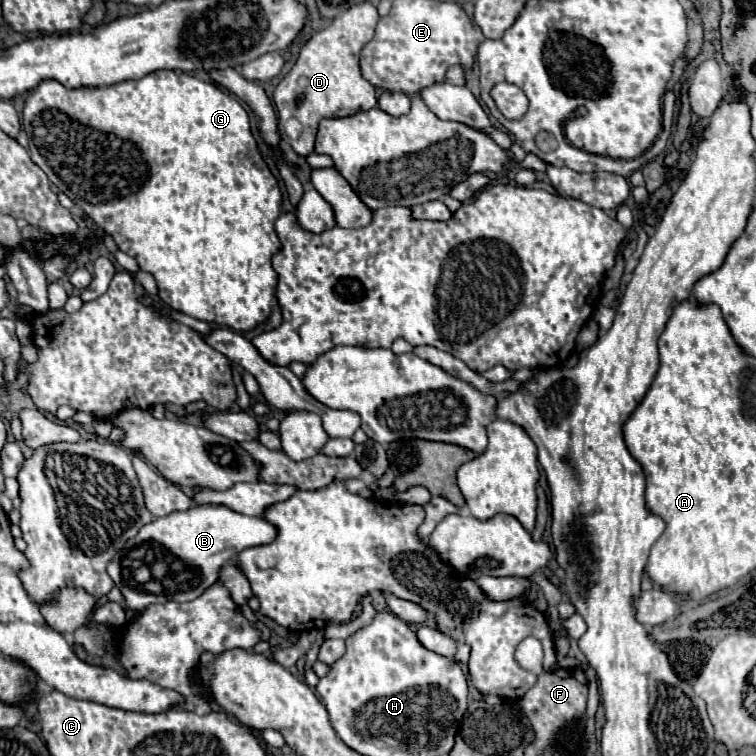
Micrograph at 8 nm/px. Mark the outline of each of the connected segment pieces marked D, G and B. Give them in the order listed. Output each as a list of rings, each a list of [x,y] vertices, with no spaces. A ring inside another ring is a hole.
[[[361,3],[331,21],[331,25],[319,33],[315,33],[301,49],[291,71],[281,79],[273,93],[273,101],[279,113],[281,137],[295,149],[297,155],[305,157],[313,151],[317,125],[323,117],[347,117],[357,111],[367,111],[377,107],[377,95],[371,83],[361,77],[359,69],[359,53],[361,47],[371,41],[375,33],[375,25],[379,21],[379,13],[375,5]],[[287,119],[299,119],[303,125],[303,133],[299,139],[289,139],[285,133]]]
[[[155,71],[145,75],[143,79],[123,81],[109,87],[67,89],[57,81],[43,81],[33,89],[29,99],[25,101],[23,131],[29,137],[29,155],[33,163],[39,165],[49,177],[49,181],[57,185],[59,191],[63,191],[75,205],[79,205],[99,229],[111,235],[123,253],[135,257],[141,271],[147,271],[155,277],[159,299],[167,307],[207,323],[225,325],[233,331],[251,331],[269,317],[271,301],[275,299],[277,287],[277,273],[271,267],[271,257],[279,251],[275,219],[281,211],[281,189],[275,175],[269,171],[267,163],[257,151],[247,111],[239,105],[239,101],[233,95],[221,91],[213,83],[175,71]]]
[[[197,505],[145,525],[115,555],[107,573],[121,589],[125,605],[135,611],[143,611],[151,603],[193,601],[219,579],[221,567],[233,555],[271,543],[275,537],[277,527],[263,517],[249,517],[225,505]]]

